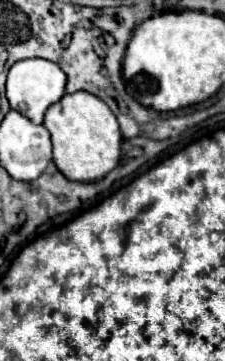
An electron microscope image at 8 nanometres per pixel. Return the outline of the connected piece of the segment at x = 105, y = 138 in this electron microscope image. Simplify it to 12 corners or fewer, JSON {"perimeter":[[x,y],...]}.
{"perimeter":[[65,94],[45,112],[53,164],[97,182],[121,158],[119,122],[103,100]]}

